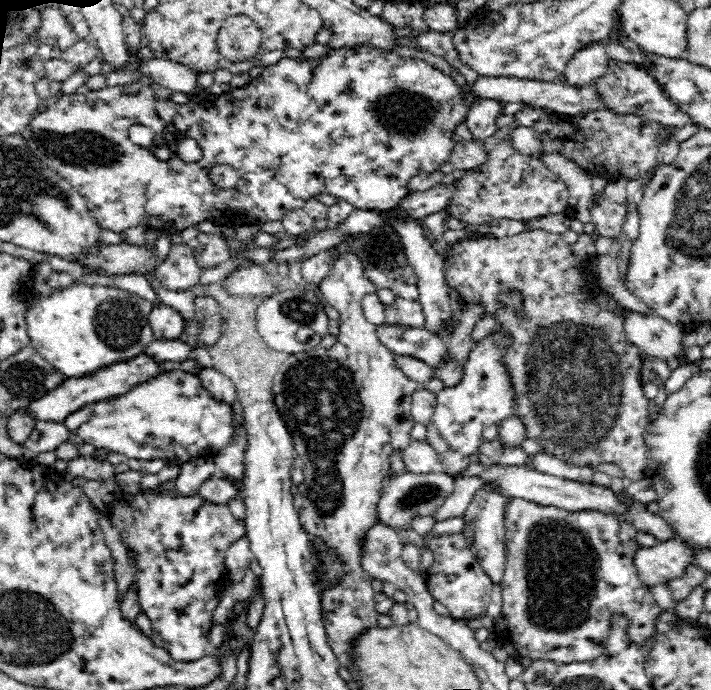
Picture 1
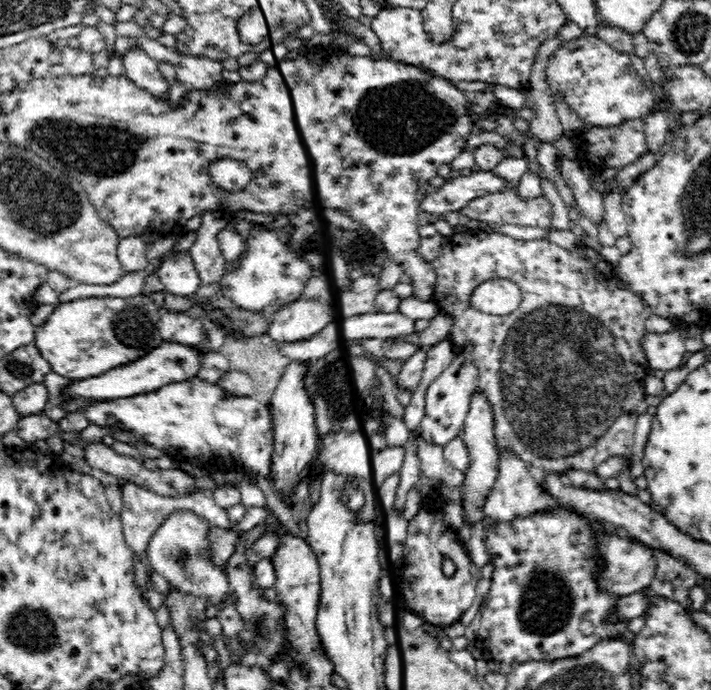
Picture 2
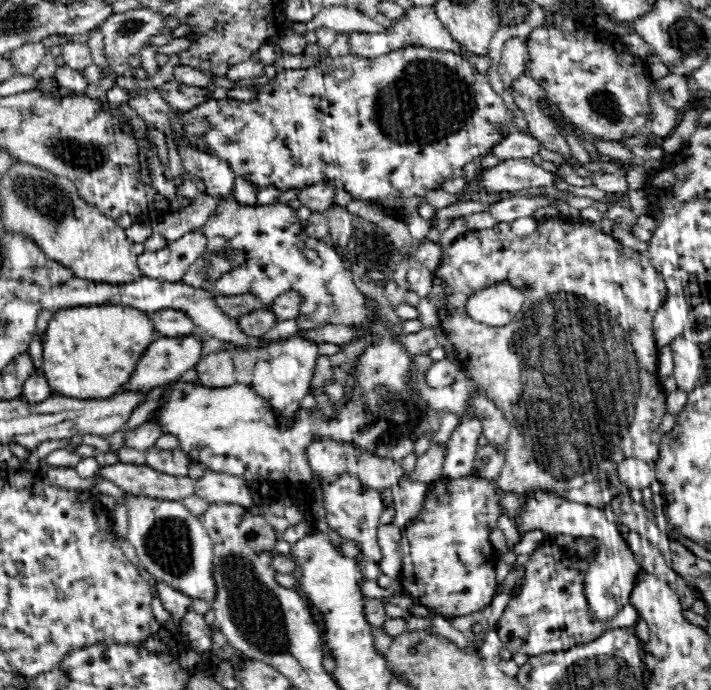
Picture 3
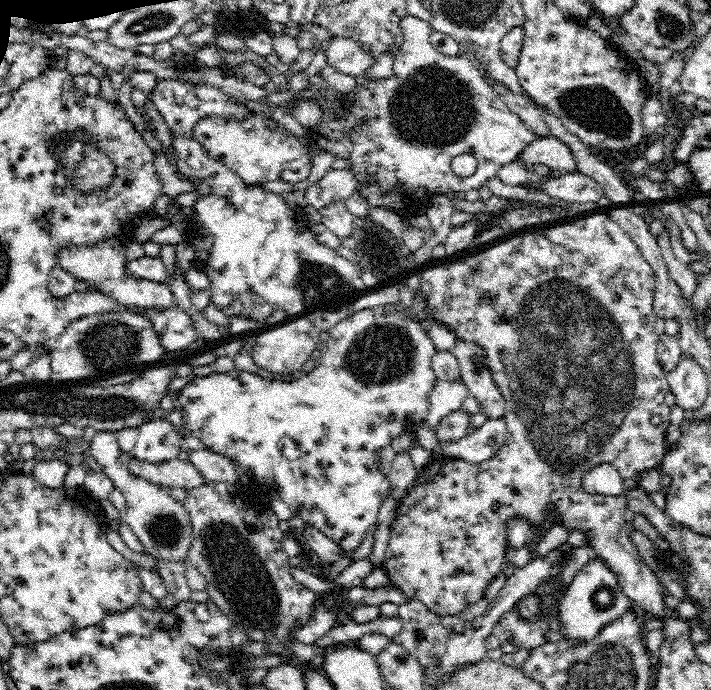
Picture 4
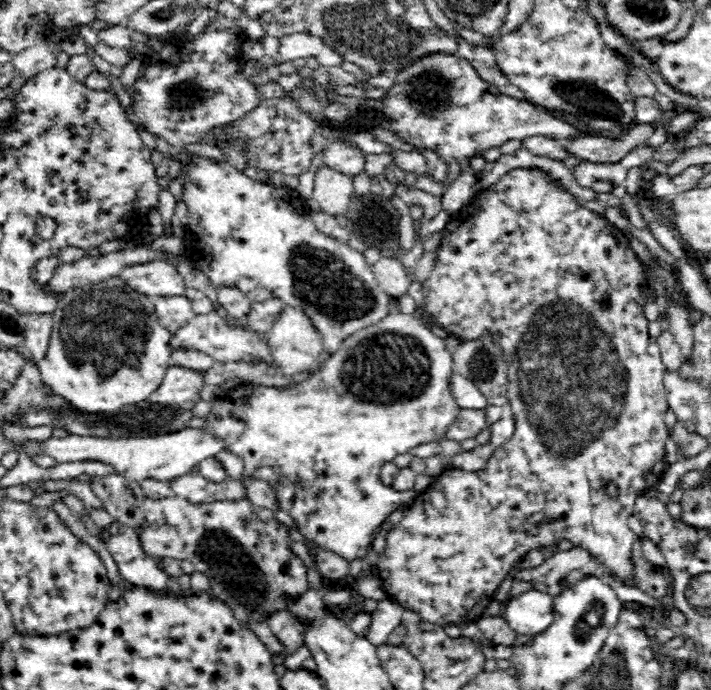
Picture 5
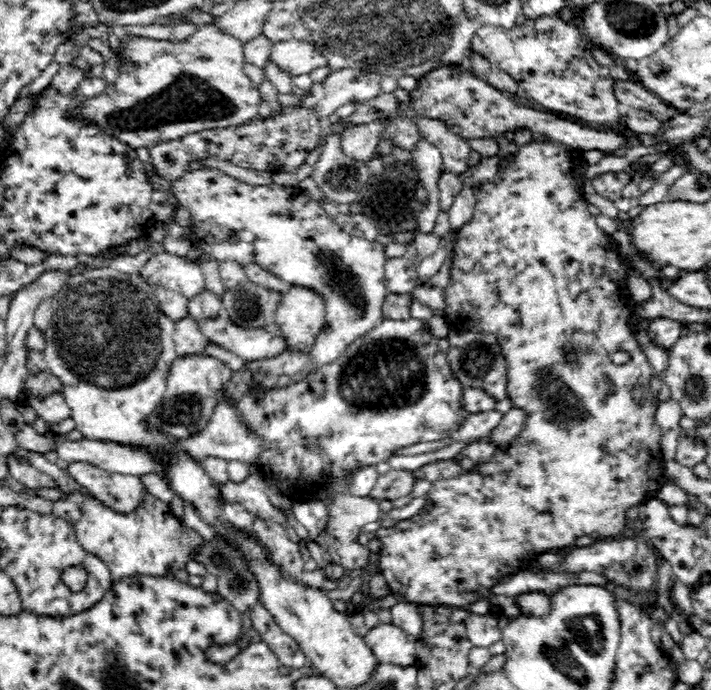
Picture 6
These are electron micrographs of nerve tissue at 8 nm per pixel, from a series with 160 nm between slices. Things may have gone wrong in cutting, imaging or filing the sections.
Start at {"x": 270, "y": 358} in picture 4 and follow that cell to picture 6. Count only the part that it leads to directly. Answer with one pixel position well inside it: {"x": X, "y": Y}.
{"x": 303, "y": 314}

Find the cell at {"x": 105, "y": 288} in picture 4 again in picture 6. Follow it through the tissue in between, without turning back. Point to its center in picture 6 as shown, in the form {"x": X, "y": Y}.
{"x": 165, "y": 270}

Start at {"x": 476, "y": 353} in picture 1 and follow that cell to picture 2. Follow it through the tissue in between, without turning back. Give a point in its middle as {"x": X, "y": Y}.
{"x": 449, "y": 393}

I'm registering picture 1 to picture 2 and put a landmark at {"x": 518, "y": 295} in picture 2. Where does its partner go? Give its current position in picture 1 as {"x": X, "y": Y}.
{"x": 524, "y": 297}

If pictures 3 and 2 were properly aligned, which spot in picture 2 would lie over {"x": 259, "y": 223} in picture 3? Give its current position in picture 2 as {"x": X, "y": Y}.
{"x": 272, "y": 223}

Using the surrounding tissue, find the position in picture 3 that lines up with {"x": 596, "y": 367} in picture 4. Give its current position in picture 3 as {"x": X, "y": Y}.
{"x": 598, "y": 373}

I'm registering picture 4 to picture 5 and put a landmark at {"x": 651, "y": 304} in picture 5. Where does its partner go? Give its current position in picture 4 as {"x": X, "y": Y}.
{"x": 649, "y": 296}

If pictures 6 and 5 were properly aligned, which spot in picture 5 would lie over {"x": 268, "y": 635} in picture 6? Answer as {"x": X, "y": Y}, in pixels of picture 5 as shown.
{"x": 264, "y": 625}

